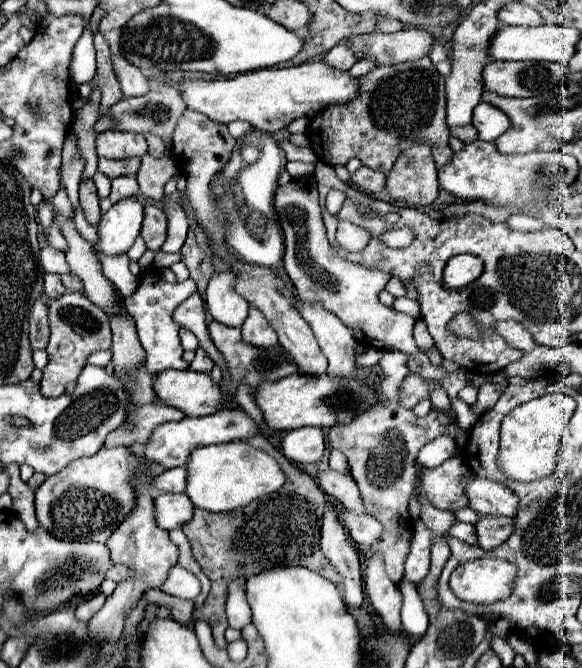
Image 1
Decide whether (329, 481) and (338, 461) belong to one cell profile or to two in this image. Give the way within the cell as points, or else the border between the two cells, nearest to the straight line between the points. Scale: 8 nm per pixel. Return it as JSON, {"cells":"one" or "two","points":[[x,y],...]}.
{"cells":"two","points":[[326,468],[330,470],[336,470],[337,472],[344,474],[346,477],[352,477]]}

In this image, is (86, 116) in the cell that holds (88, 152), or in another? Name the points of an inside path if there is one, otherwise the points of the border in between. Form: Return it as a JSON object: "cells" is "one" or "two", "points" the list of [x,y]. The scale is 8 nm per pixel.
{"cells":"one","points":[[84,134]]}

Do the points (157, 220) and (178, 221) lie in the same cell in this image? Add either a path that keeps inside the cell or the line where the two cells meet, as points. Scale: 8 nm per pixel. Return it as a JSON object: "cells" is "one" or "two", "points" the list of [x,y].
{"cells":"two","points":[[161,251],[161,248],[163,247],[163,244],[165,243],[165,240],[168,236],[168,218],[167,213],[164,211],[163,207]]}

